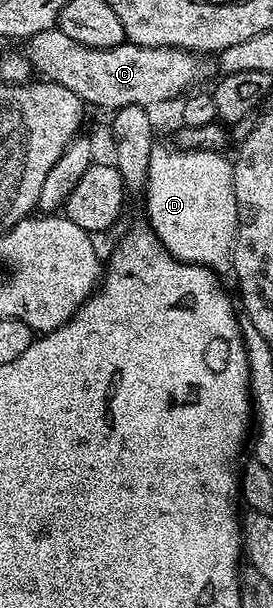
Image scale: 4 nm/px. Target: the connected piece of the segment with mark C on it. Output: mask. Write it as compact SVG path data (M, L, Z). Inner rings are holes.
M58 27L45 30L26 41L25 55L32 69L43 75L40 77L44 81L73 90L84 105L91 107L92 104L95 108L108 110L134 104L150 109L151 104L178 101L184 93L198 85L195 83L203 72L203 64L199 61L202 59L194 52L178 48L142 48L130 42L119 44L116 48L90 48L81 42L73 42L73 38L67 37Z

